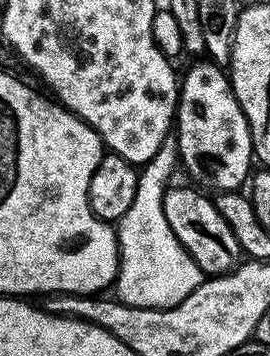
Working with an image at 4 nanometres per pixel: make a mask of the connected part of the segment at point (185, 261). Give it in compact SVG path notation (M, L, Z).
M168 137L160 145L156 157L138 171L136 197L132 197L132 205L128 205L128 213L117 220L118 237L118 277L116 280L117 298L128 305L136 305L144 309L168 309L172 305L180 305L192 289L201 285L204 272L196 261L176 241L176 233L172 233L172 225L168 225L168 217L164 217L164 193L171 186L174 166L179 166L178 140Z

